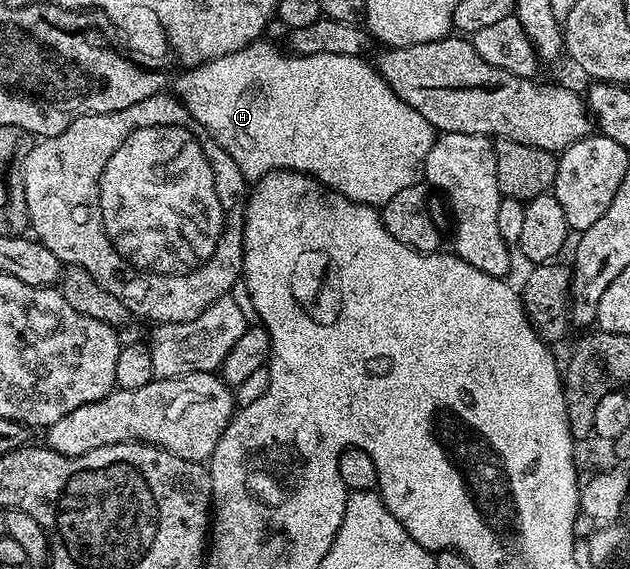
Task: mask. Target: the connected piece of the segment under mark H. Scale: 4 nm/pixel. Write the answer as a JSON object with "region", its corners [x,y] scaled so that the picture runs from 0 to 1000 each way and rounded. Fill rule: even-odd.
{"region":[[[403,74],[367,95],[333,105],[329,112],[302,118],[276,148],[275,142],[271,148],[281,174],[300,197],[302,213],[314,227],[317,227],[316,223],[327,225],[333,243],[340,246],[337,251],[346,260],[360,264],[360,271],[367,271],[367,278],[373,278],[373,286],[379,292],[379,299],[386,299],[390,318],[411,318],[425,302],[483,302],[484,308],[510,318],[517,332],[537,337],[540,344],[548,344],[554,351],[571,359],[608,362],[621,348],[627,348],[627,341],[633,341],[633,334],[646,334],[646,327],[663,322],[670,315],[671,290],[687,255],[690,227],[684,221],[684,214],[678,214],[678,207],[671,207],[671,200],[665,200],[665,193],[646,186],[646,179],[640,179],[640,172],[633,172],[633,165],[627,165],[627,158],[621,158],[621,151],[614,151],[614,144],[597,118],[587,107],[584,112],[584,104],[570,98],[546,98],[544,95],[473,98],[460,95],[457,90],[452,90],[454,93],[444,91],[433,77],[414,76]]]}

